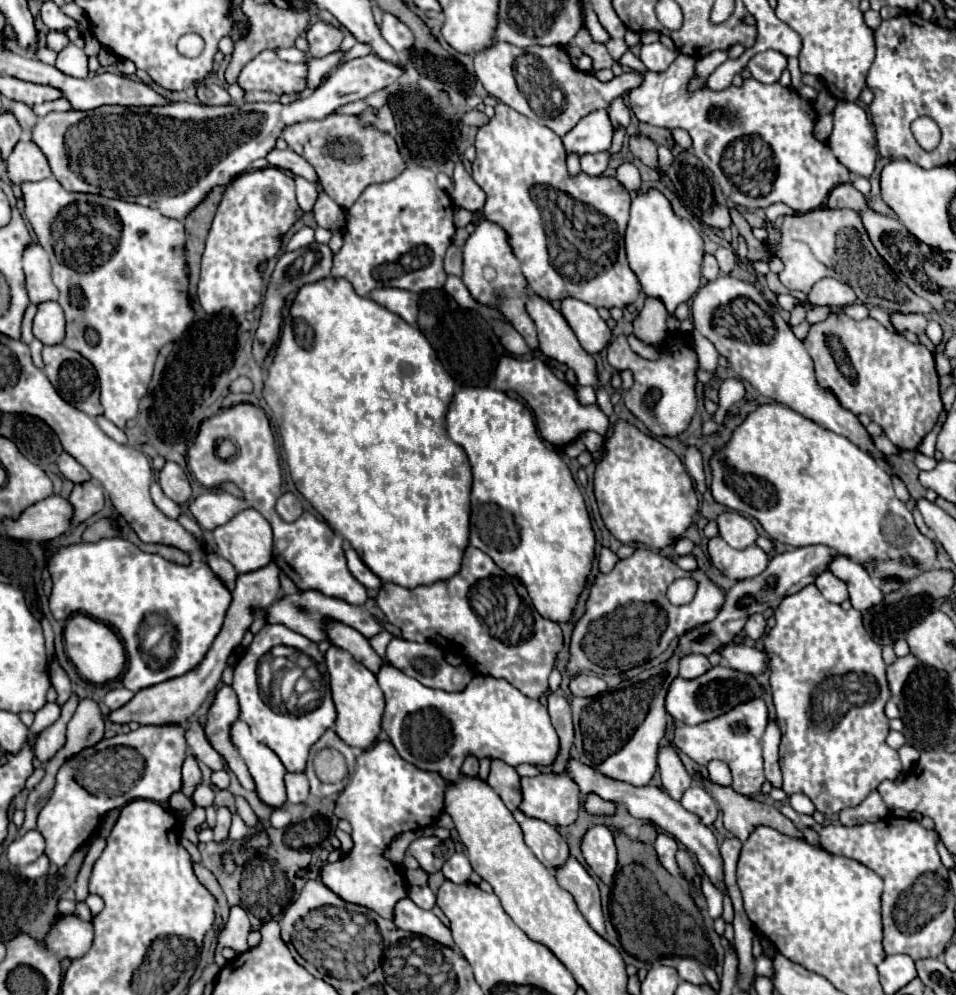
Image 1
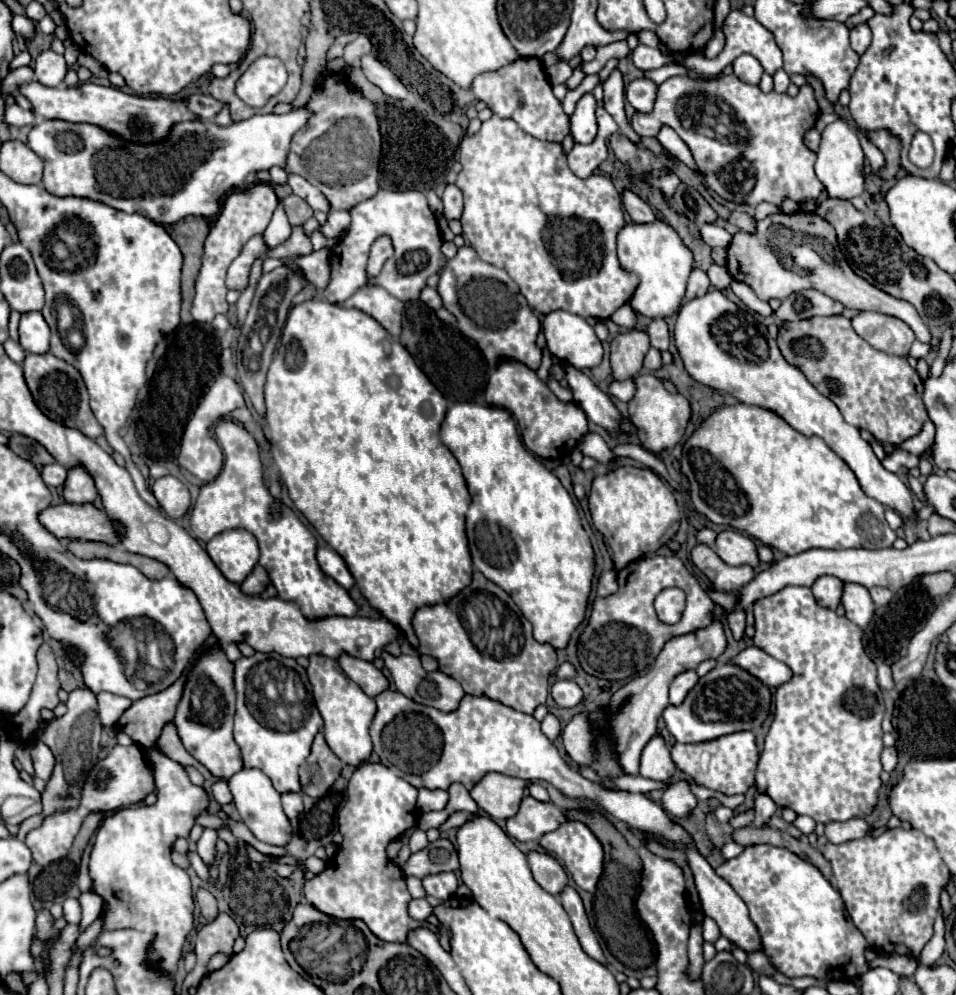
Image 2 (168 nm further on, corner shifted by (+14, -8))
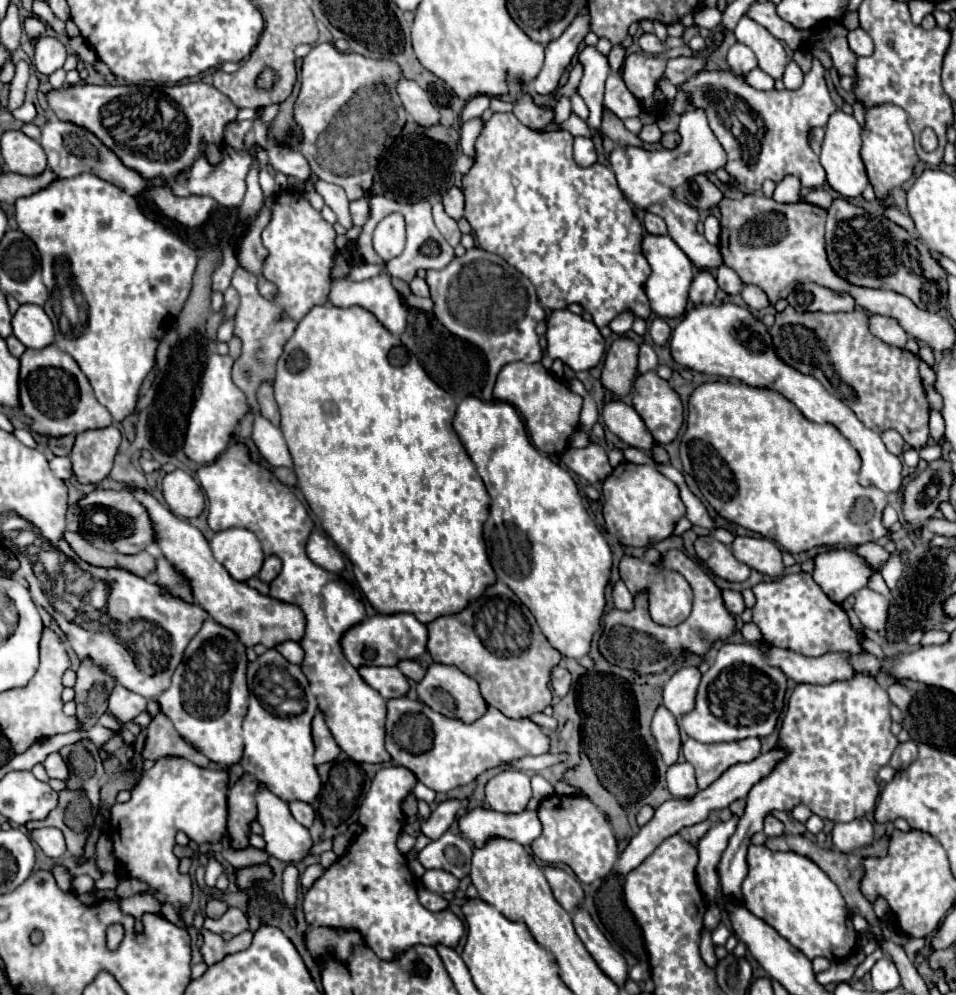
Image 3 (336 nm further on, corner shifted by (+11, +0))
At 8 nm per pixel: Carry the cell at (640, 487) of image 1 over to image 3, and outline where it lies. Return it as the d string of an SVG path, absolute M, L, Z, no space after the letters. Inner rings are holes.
M621 462L605 478L601 502L607 530L613 530L623 546L645 548L649 544L657 544L669 538L677 520L685 516L685 504L679 496L677 484L657 472L655 466L637 466L631 462Z

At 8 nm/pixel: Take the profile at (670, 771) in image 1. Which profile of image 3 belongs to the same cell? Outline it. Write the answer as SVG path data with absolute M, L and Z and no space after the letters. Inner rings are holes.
M665 706L657 708L651 722L651 734L655 738L655 744L663 762L667 766L675 764L681 750L681 736L679 736L679 726L675 716Z

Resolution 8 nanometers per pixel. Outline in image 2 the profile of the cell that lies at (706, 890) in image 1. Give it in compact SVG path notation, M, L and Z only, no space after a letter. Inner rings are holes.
M704 918L702 928L704 928L704 940L706 942L714 944L720 938L720 930L718 930L718 926L716 926L716 922L712 918Z

